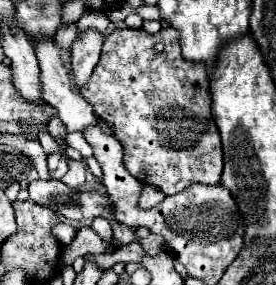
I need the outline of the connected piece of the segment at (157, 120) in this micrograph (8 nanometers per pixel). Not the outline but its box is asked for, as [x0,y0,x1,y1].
[80,29,222,195]

